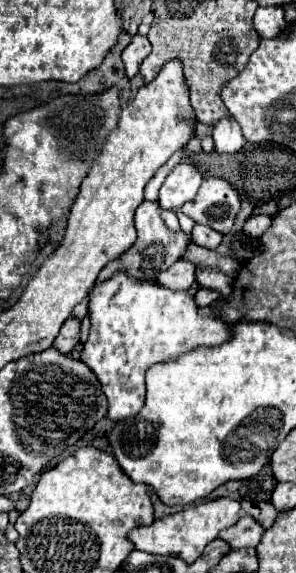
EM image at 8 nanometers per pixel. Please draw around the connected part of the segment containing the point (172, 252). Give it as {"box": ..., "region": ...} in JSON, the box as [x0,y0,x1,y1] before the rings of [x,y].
{"box":[98,200,188,282],"region":[[[146,200],[146,202],[142,202],[142,204],[138,206],[138,210],[136,210],[136,232],[138,232],[136,244],[134,244],[130,250],[126,250],[126,252],[120,256],[120,260],[108,264],[108,266],[100,272],[98,282],[110,278],[110,276],[118,270],[120,264],[124,264],[126,270],[128,270],[134,278],[156,278],[162,270],[170,268],[170,266],[180,258],[180,254],[184,254],[184,248],[188,246],[188,236],[182,232],[180,224],[178,224],[176,212],[160,208],[158,202]]]}

